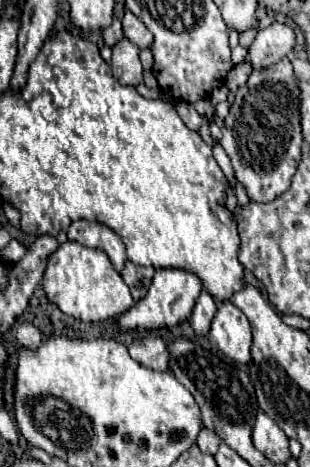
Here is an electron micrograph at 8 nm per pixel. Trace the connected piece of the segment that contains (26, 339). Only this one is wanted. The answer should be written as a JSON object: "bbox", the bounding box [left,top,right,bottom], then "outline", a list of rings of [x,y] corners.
{"bbox":[16,322,42,349],"outline":[[[22,322],[17,325],[16,338],[18,343],[28,349],[37,349],[42,342],[41,332],[31,323]]]}

